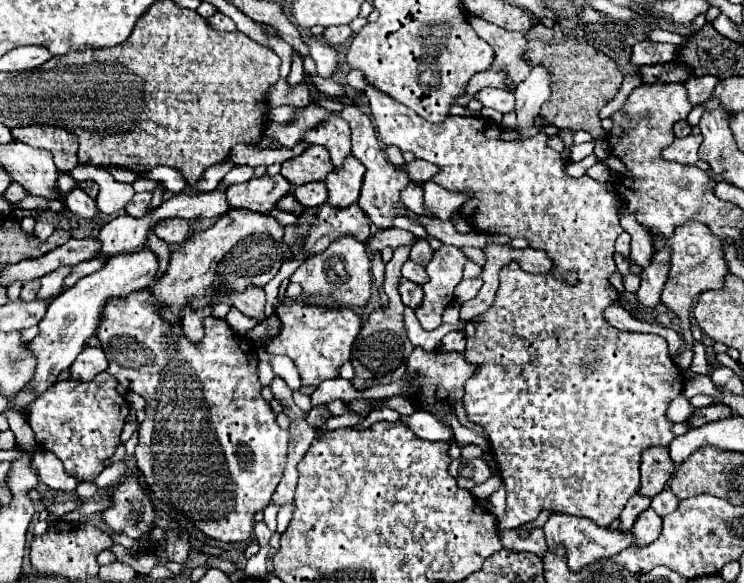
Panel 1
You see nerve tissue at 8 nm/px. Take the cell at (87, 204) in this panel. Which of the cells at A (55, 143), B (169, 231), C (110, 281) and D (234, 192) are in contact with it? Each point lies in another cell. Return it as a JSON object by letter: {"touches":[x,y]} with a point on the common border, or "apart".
{"A":"apart","B":"apart","C":"apart","D":"apart"}

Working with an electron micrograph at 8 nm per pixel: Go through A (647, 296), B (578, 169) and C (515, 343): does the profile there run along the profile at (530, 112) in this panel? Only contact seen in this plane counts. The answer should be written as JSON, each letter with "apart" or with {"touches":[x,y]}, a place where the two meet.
{"A":"apart","B":"apart","C":{"touches":[535,134]}}

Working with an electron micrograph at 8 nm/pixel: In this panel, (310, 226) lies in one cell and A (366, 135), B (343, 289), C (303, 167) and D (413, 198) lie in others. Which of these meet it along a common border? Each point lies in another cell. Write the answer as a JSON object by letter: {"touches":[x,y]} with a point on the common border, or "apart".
{"A":{"touches":[361,208]},"B":{"touches":[335,240]},"C":"apart","D":"apart"}

